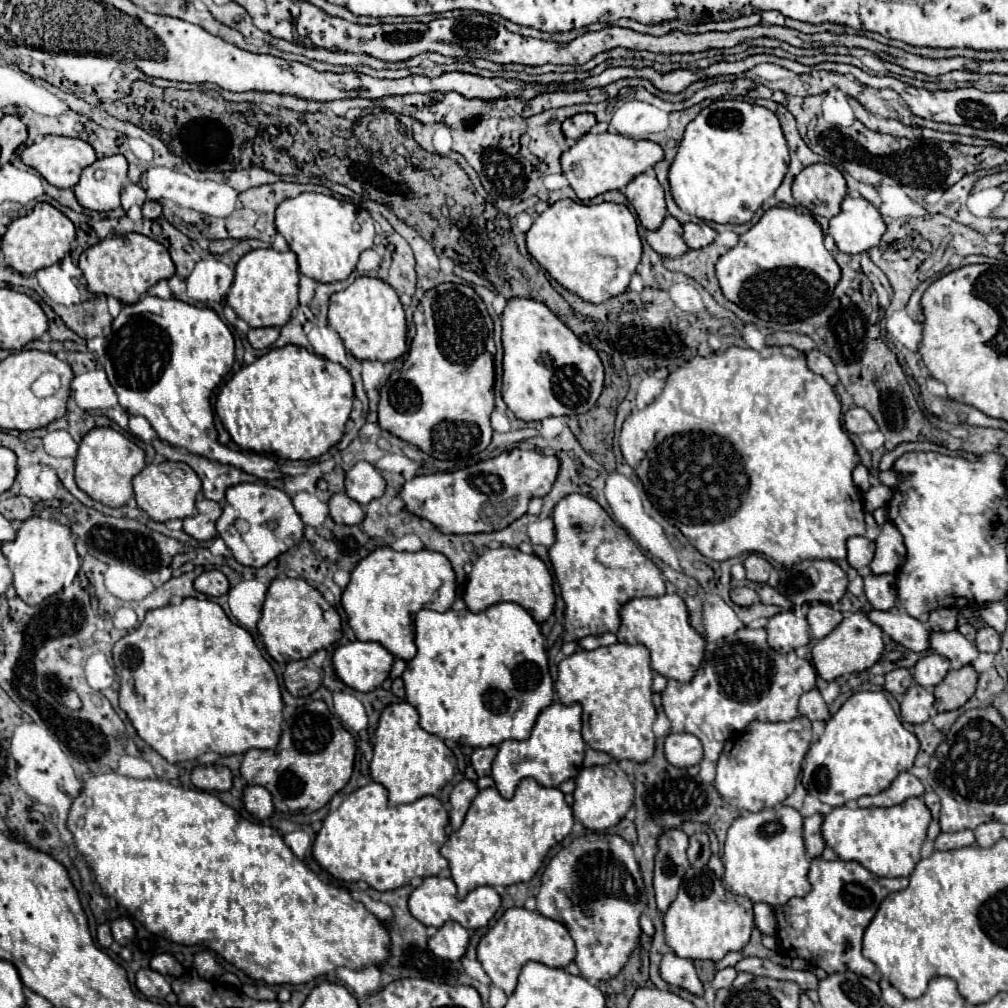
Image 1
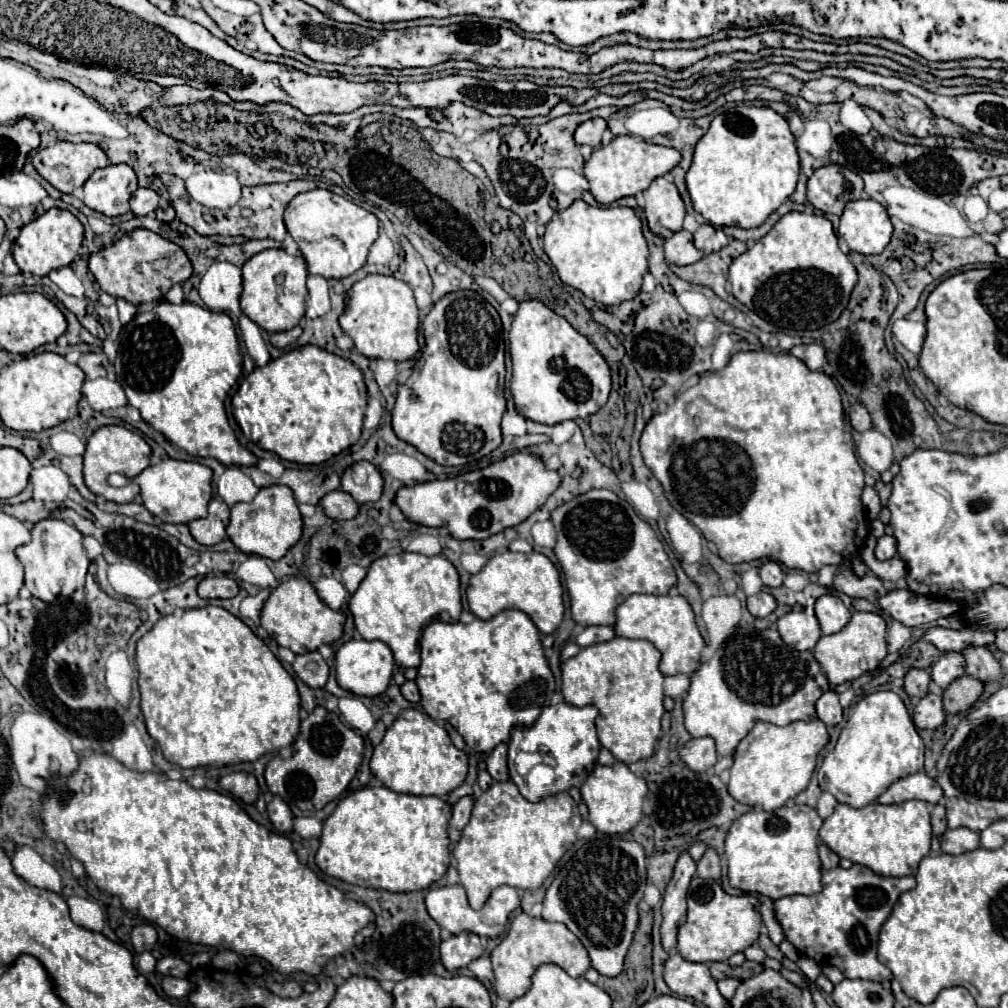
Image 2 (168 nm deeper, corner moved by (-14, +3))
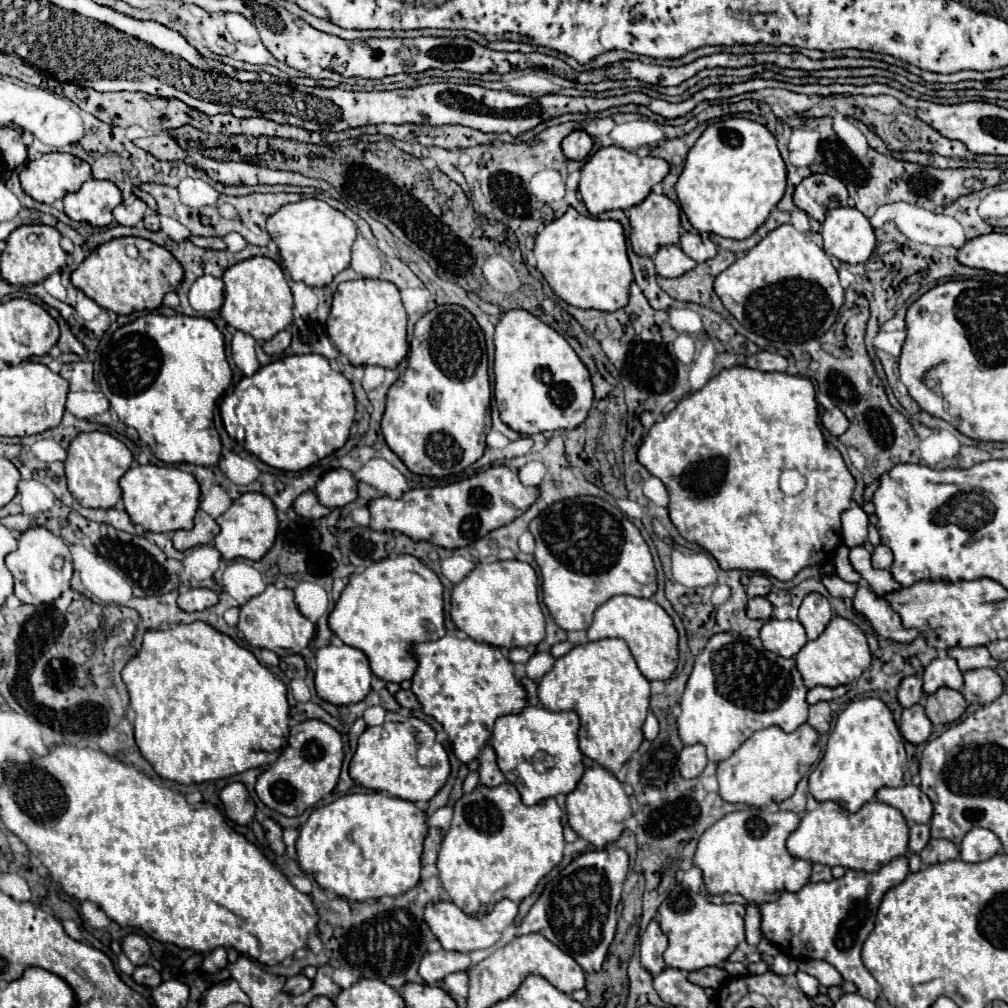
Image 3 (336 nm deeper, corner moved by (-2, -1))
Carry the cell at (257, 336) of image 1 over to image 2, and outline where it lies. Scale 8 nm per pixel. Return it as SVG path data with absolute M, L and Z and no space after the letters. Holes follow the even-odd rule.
M296 326L296 328L292 328L292 330L272 334L272 336L270 336L270 342L272 342L272 346L276 346L276 348L284 350L284 348L288 348L290 344L294 344L294 342L300 338L300 334L302 334L302 328L300 328L300 326Z

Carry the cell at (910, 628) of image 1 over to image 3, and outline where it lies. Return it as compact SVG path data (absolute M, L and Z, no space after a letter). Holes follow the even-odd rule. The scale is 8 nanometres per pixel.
M974 646L974 648L948 648L948 656L952 656L958 662L958 668L972 670L972 668L996 668L998 662L990 656L986 646Z

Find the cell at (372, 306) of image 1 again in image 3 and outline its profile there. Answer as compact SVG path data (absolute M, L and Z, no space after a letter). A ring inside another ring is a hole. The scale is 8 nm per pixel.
M358 278L338 286L330 316L326 320L326 332L334 346L350 360L350 364L398 368L400 360L408 354L407 321L400 292L392 282Z

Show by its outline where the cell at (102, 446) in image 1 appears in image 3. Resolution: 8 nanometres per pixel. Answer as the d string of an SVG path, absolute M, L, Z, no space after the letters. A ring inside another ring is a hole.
M108 432L78 434L70 442L68 456L64 460L68 490L86 508L114 508L122 498L118 482L130 470L132 460L132 452L126 448L126 444Z

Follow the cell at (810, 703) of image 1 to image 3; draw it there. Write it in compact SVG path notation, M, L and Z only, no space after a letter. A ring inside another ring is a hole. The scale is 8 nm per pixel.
M818 702L814 706L810 706L810 716L808 716L808 724L820 732L826 734L830 730L830 722L832 722L832 712L828 702Z

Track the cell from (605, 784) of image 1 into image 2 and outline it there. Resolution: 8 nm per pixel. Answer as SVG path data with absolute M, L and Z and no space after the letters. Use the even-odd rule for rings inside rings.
M616 760L612 766L598 764L588 776L588 780L582 784L580 792L584 804L588 806L588 822L602 834L622 836L640 822L642 802L648 794L648 786L640 776L630 772L630 768L624 762Z

